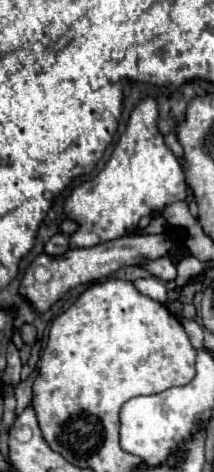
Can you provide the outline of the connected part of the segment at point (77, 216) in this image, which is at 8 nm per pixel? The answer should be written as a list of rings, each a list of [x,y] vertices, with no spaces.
[[[142,100],[134,108],[126,132],[104,170],[96,178],[82,182],[68,196],[64,204],[66,216],[80,224],[78,232],[70,236],[70,248],[88,248],[116,240],[136,228],[142,216],[150,216],[154,210],[164,210],[164,206],[186,198],[186,182],[180,162],[164,144],[164,138],[156,128],[156,118],[156,100]]]

